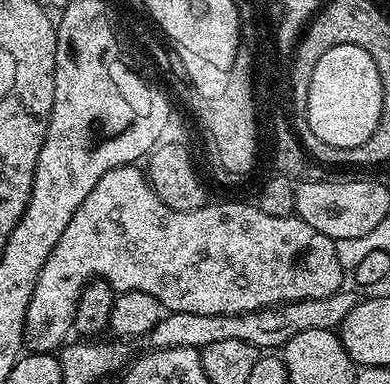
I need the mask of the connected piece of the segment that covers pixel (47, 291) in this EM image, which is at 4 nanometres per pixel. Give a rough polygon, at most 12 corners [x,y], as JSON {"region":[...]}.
{"region":[[111,168],[51,248],[25,346],[88,282],[169,312],[329,298],[336,241],[256,204],[167,208]]}

